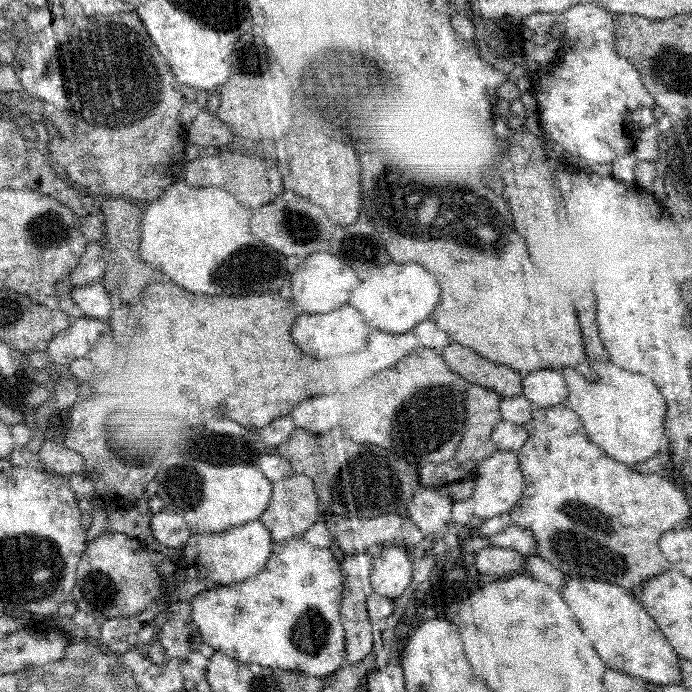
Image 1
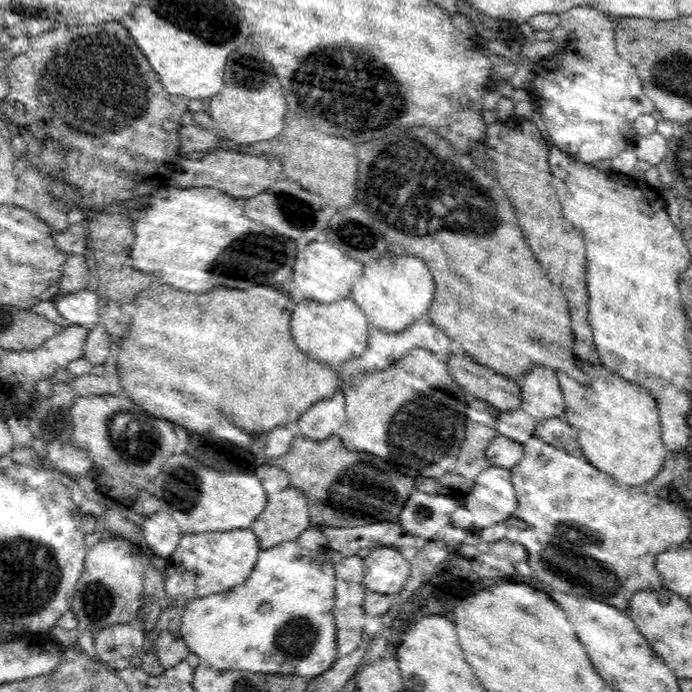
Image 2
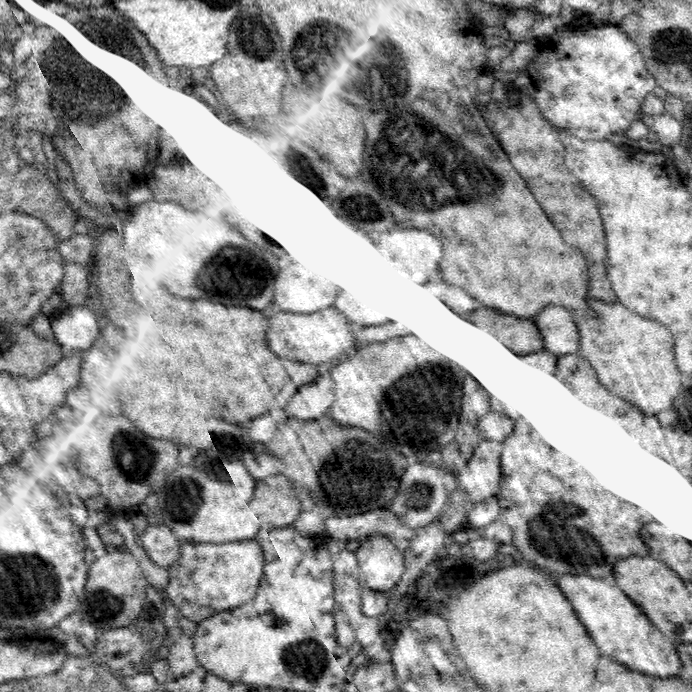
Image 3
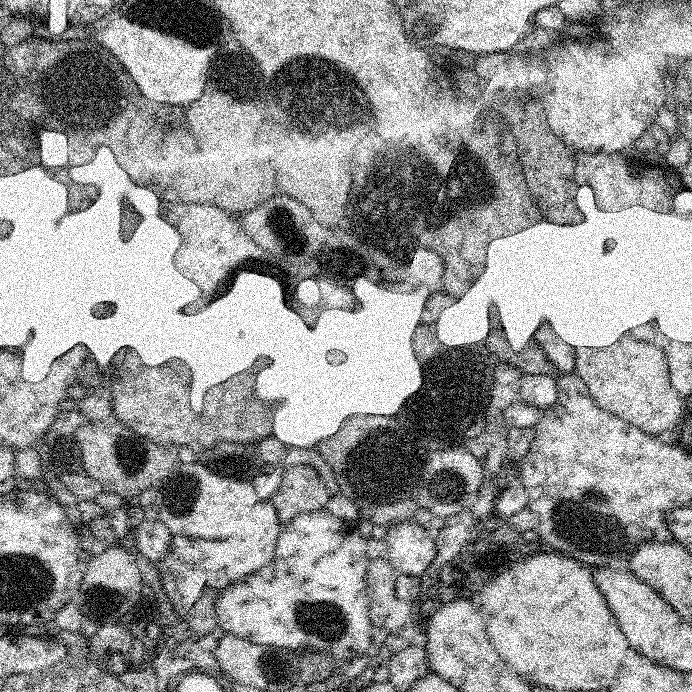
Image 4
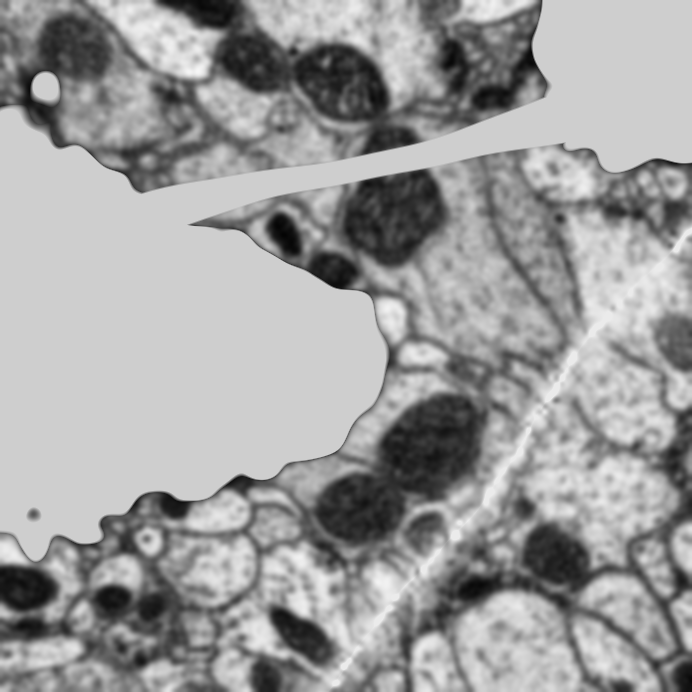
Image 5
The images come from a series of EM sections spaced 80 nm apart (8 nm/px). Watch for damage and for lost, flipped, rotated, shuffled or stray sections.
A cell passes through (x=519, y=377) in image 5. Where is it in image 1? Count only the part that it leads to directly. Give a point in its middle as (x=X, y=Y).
(x=546, y=387)

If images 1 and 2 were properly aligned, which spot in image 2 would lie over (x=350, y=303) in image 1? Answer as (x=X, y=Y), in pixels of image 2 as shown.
(x=353, y=294)

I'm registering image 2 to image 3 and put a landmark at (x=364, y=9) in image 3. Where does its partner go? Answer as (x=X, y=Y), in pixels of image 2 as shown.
(x=365, y=16)

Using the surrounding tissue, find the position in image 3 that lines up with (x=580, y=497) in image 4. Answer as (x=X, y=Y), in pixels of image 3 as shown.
(x=549, y=510)

